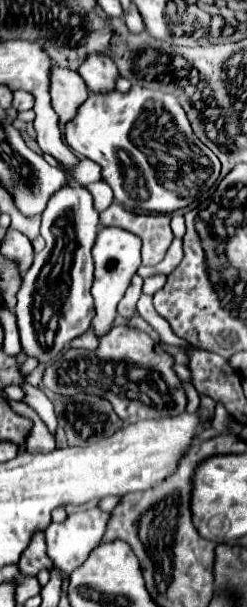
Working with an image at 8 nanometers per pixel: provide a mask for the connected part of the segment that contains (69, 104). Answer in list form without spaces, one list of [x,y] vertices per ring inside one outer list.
[[[53,67],[53,71],[51,71],[51,99],[53,99],[53,109],[59,115],[61,125],[69,123],[77,115],[77,109],[81,107],[81,103],[87,97],[89,97],[87,85],[75,71]]]

